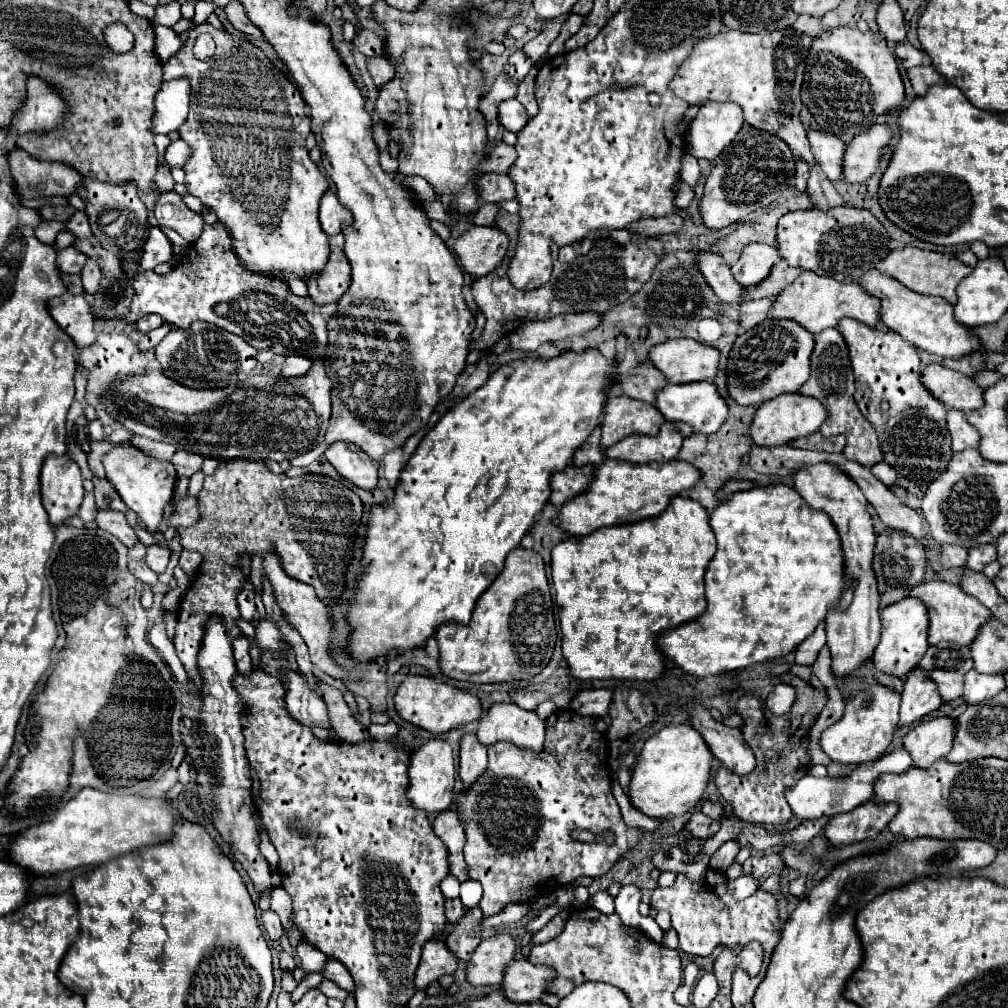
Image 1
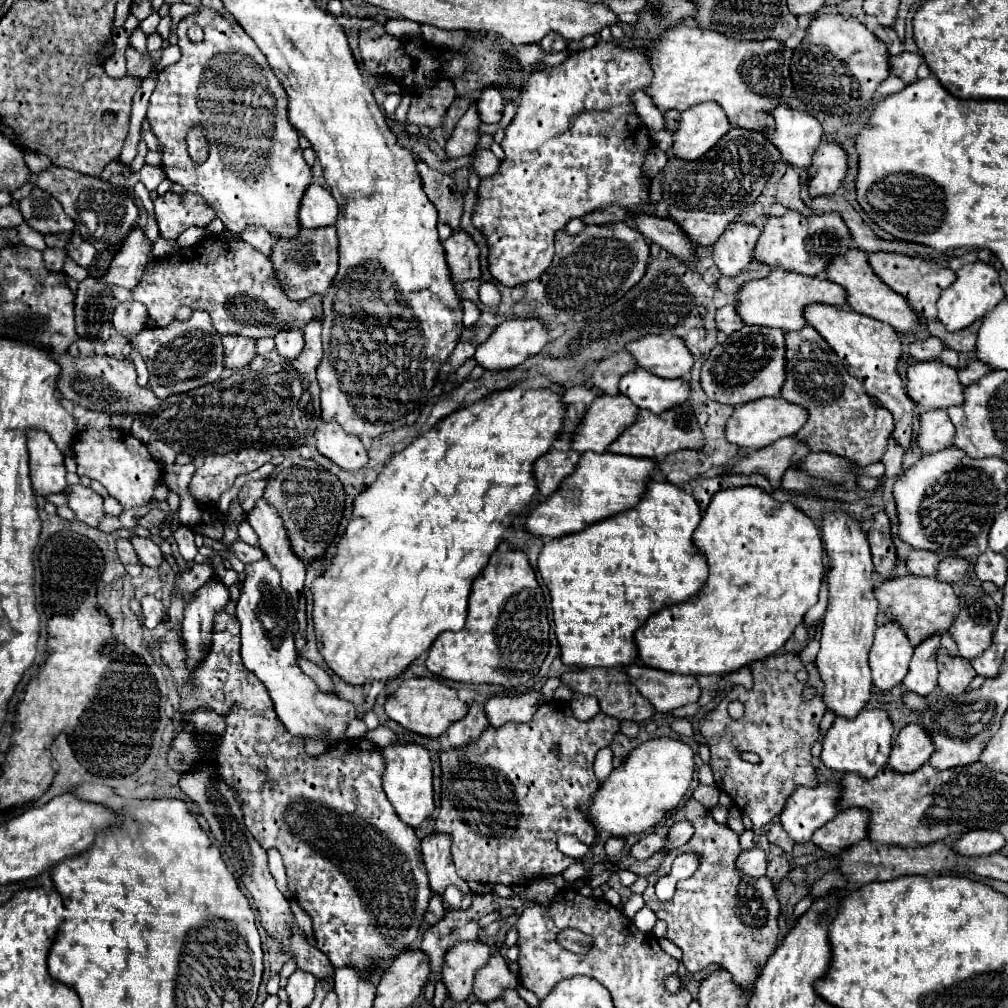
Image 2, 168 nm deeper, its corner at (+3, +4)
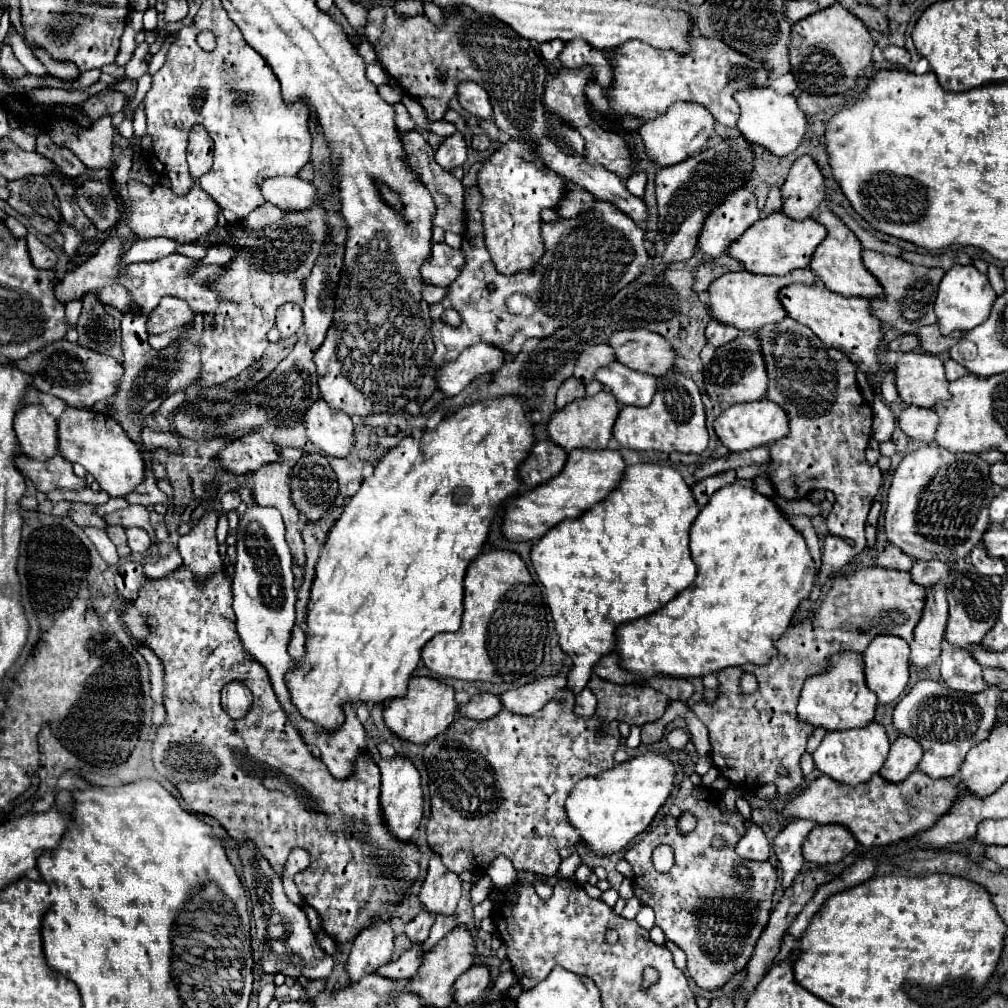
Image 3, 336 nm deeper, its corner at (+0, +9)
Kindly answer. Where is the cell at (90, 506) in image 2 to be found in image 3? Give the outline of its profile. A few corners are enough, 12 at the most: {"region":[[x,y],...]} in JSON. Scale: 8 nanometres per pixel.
{"region":[[61,454],[47,462],[15,458],[15,466],[31,478],[39,492],[85,488]]}

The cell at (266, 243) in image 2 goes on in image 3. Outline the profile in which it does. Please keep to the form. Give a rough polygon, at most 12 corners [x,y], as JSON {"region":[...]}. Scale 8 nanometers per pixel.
{"region":[[265,202],[245,218],[247,228],[261,230],[283,212]]}

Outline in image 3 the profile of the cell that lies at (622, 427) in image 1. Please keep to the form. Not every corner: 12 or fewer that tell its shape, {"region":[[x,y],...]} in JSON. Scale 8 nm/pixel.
{"region":[[599,392],[557,410],[549,438],[565,452],[603,450],[619,414]]}

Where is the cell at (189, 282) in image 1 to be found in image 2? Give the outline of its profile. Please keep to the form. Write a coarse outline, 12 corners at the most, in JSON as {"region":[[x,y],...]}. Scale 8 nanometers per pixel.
{"region":[[204,237],[156,261],[118,301],[166,327],[204,309],[220,335],[322,321],[244,241]]}

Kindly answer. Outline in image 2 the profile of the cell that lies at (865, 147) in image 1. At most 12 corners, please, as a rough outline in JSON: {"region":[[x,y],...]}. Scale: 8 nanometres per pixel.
{"region":[[824,141],[810,171],[810,193],[836,193],[848,153]]}

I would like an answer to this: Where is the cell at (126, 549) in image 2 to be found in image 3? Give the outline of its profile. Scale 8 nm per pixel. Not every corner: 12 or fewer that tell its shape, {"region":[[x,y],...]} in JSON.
{"region":[[107,526],[107,536],[115,546],[127,542],[125,528]]}

